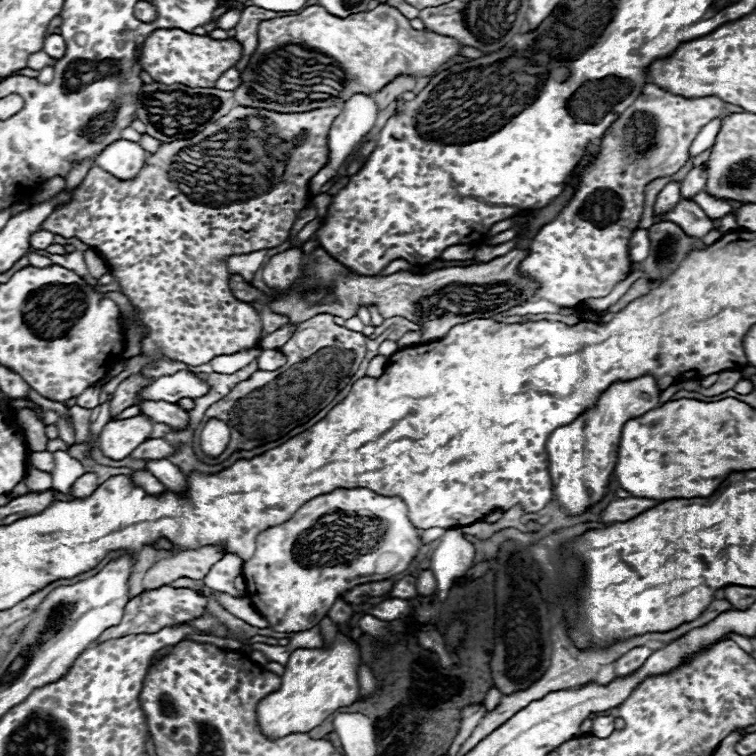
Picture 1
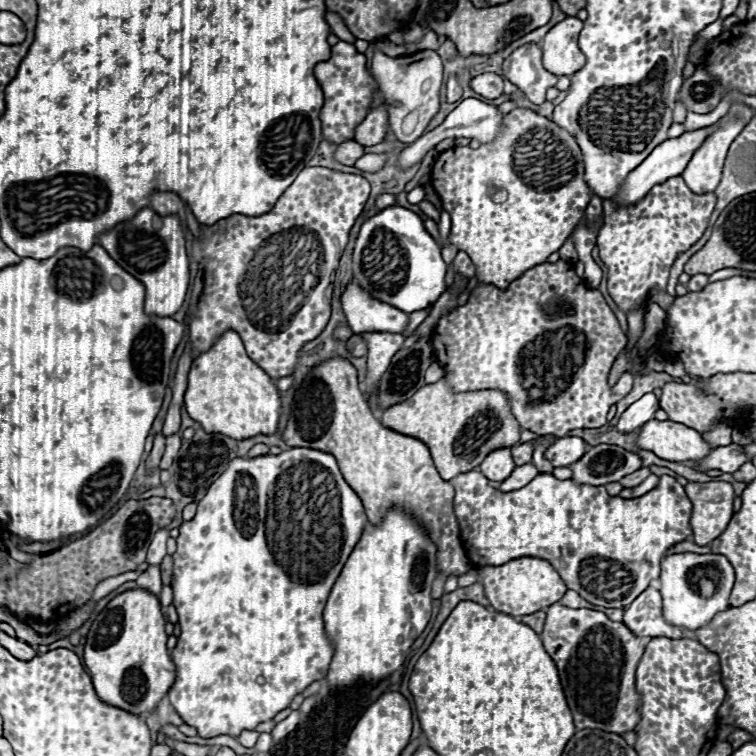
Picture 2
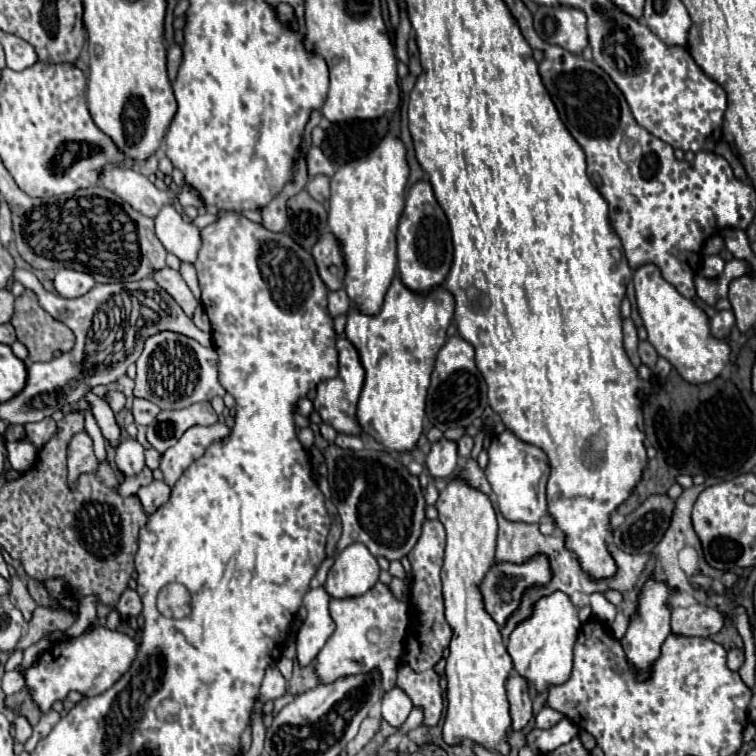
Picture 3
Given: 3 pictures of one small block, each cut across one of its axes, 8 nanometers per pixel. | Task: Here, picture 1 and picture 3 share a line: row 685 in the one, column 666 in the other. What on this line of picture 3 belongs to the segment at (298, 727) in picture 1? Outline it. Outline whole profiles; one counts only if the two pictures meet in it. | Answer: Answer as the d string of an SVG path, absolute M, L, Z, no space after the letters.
M642 266L634 272L636 302L644 326L648 330L648 342L664 356L688 384L706 384L722 374L730 362L728 338L716 340L710 334L710 322L702 308L684 298L670 282L666 282L656 266Z

